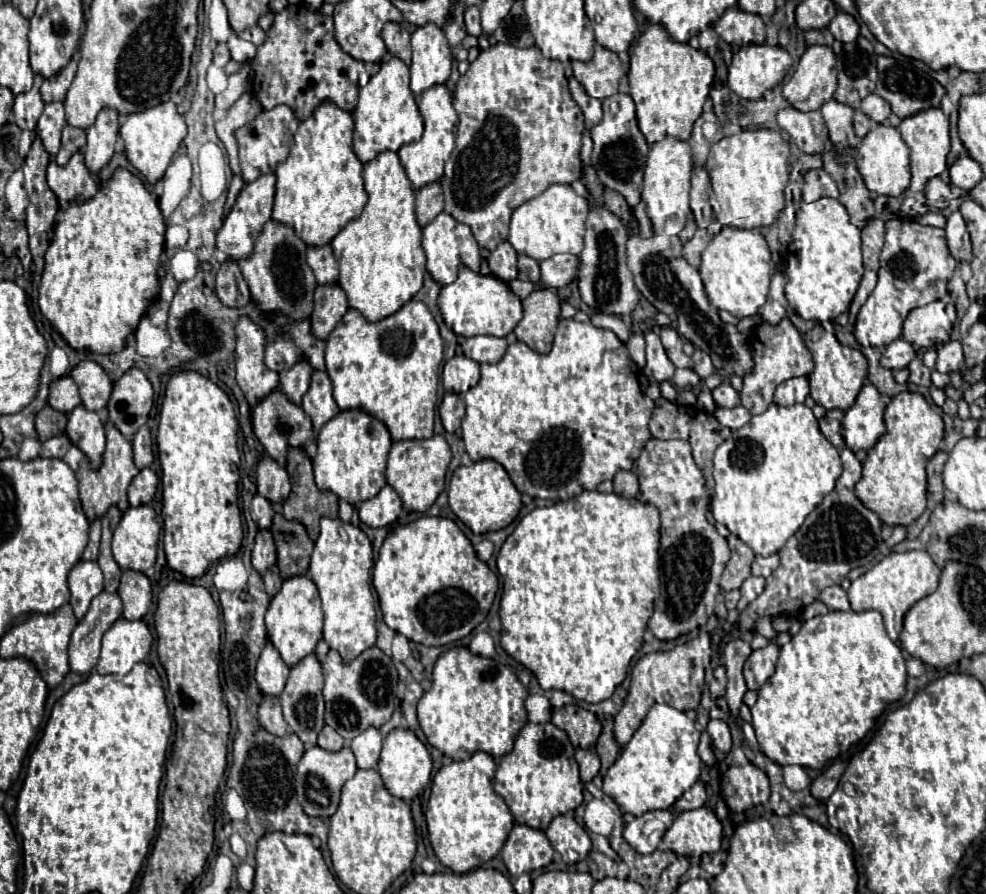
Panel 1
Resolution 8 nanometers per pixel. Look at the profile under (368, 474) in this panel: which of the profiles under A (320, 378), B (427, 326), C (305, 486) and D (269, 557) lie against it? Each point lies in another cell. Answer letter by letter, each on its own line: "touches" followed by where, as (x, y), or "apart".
A: touches (329, 419)
B: touches (374, 417)
C: touches (318, 486)
D: apart

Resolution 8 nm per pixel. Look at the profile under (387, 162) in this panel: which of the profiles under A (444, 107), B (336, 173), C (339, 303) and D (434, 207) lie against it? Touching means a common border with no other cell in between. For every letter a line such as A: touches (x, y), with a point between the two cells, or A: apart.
A: touches (405, 172)
B: touches (362, 208)
C: touches (344, 293)
D: touches (415, 211)

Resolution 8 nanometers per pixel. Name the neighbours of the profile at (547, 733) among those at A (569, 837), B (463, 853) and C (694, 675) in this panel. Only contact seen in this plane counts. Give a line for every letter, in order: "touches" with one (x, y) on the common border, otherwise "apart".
A: touches (556, 816)
B: touches (501, 795)
C: apart

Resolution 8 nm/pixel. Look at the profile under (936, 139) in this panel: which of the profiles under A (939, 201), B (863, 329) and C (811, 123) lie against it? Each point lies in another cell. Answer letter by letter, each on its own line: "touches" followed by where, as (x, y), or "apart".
A: touches (928, 181)
B: apart
C: apart

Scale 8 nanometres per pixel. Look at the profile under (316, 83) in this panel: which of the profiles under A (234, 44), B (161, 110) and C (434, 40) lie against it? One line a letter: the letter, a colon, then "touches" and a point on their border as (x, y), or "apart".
A: touches (254, 54)
B: apart
C: apart

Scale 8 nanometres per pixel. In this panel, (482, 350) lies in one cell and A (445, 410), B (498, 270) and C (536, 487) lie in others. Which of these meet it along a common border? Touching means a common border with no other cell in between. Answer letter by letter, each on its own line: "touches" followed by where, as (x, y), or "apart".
A: apart
B: apart
C: touches (499, 359)

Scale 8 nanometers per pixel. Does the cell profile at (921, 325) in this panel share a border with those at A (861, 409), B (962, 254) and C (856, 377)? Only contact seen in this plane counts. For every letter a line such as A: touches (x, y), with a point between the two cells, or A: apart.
A: apart
B: apart
C: apart

